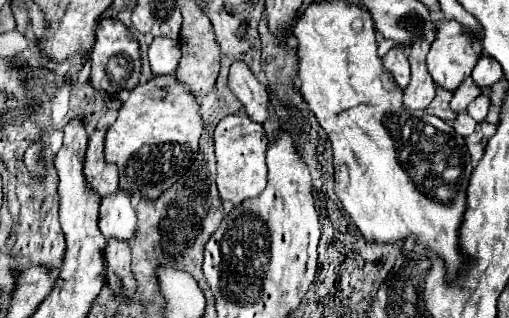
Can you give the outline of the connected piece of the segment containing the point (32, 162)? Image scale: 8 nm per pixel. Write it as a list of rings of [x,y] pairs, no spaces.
[[[32,144],[28,150],[26,150],[26,156],[24,156],[24,162],[28,166],[28,170],[34,174],[34,176],[44,176],[44,164],[40,160],[40,144]]]

